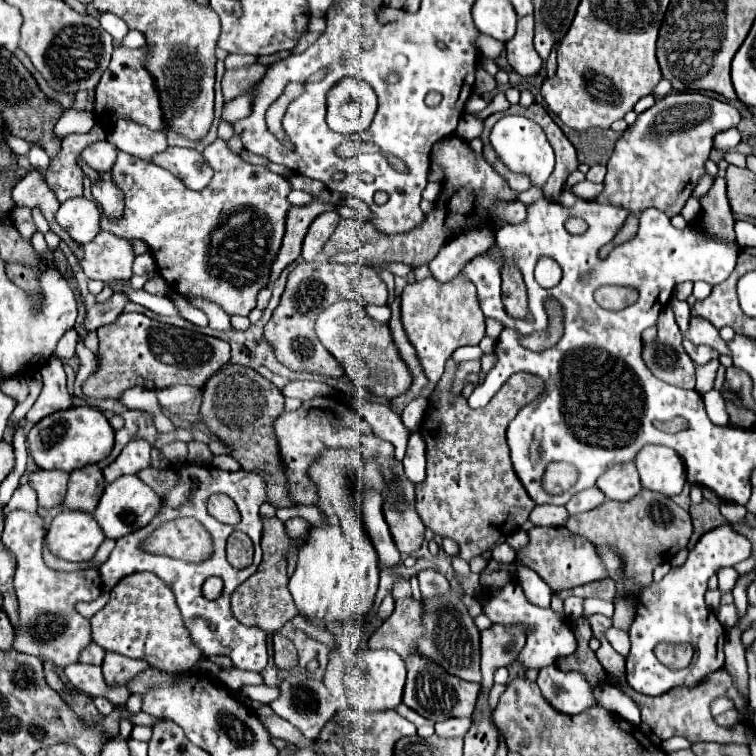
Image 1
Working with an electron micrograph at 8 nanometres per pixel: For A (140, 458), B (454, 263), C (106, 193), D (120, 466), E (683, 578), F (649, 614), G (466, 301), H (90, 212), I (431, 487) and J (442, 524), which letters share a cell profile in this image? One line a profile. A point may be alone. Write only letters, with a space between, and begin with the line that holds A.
A D
B
C
E F
G
H
I J

